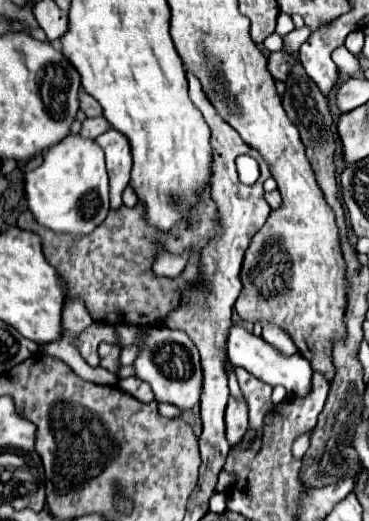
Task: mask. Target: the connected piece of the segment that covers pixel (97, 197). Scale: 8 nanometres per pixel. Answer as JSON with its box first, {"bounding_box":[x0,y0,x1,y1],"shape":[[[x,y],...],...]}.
{"bounding_box":[26,134,110,236],"shape":[[[70,134],[52,146],[44,154],[42,164],[26,174],[26,200],[36,222],[50,230],[84,236],[100,226],[108,216],[110,204],[104,152],[96,140]]]}

